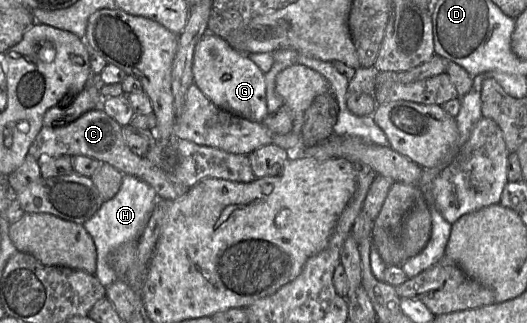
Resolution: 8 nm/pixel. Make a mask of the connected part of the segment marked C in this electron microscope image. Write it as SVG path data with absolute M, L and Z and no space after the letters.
M101 108L92 109L64 126L48 127L44 125L30 146L28 155L37 160L63 155L89 156L114 166L124 175L129 174L143 180L156 191L159 198L170 201L180 198L189 190L184 185L173 181L167 173L145 157L134 154L124 140L122 126Z

